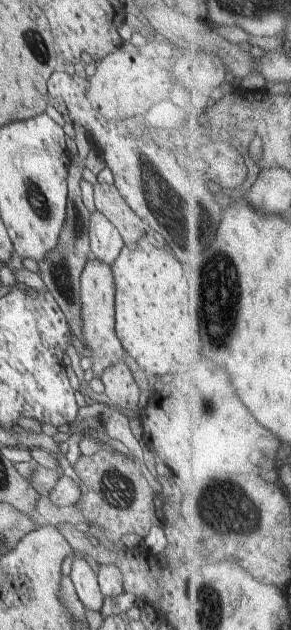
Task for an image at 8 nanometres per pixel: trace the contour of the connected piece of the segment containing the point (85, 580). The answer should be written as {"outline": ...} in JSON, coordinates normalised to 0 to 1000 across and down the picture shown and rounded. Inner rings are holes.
{"outline":[[[251,884],[244,921],[271,952],[313,970],[347,971],[357,946],[340,933],[337,917],[309,889]]]}

